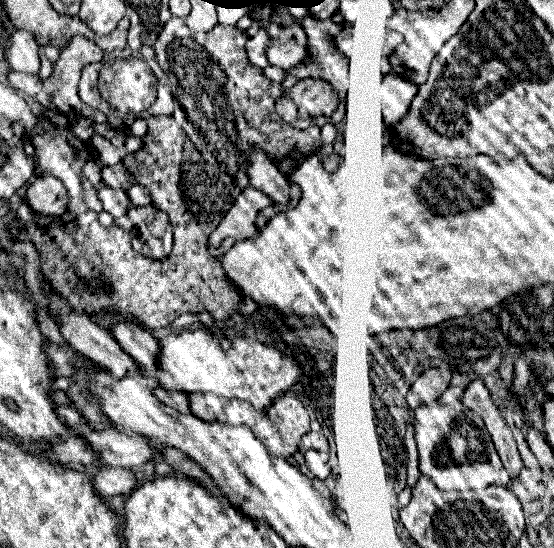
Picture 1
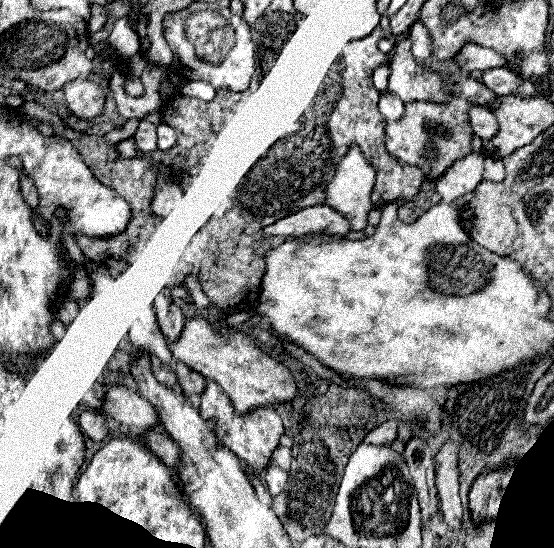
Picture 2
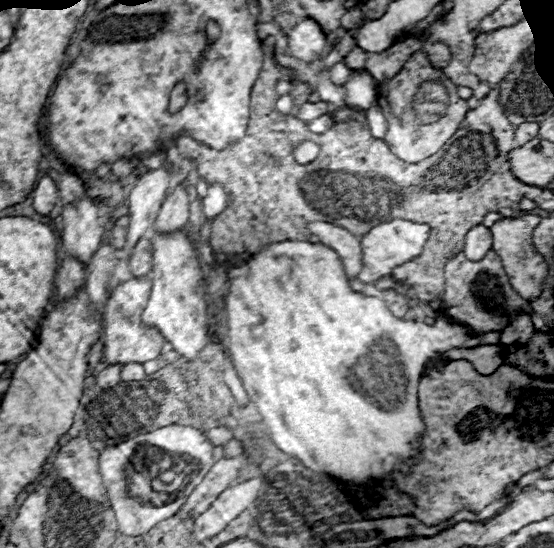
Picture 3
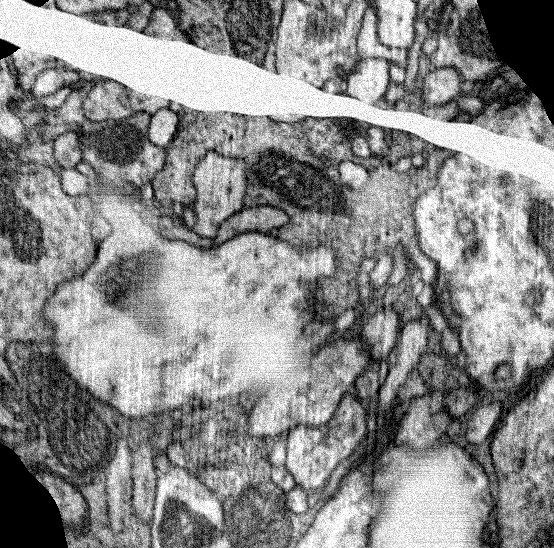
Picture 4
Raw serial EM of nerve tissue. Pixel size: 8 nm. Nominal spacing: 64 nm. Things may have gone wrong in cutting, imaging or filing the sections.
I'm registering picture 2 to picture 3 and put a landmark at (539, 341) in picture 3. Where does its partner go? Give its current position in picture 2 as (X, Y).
(509, 117)

